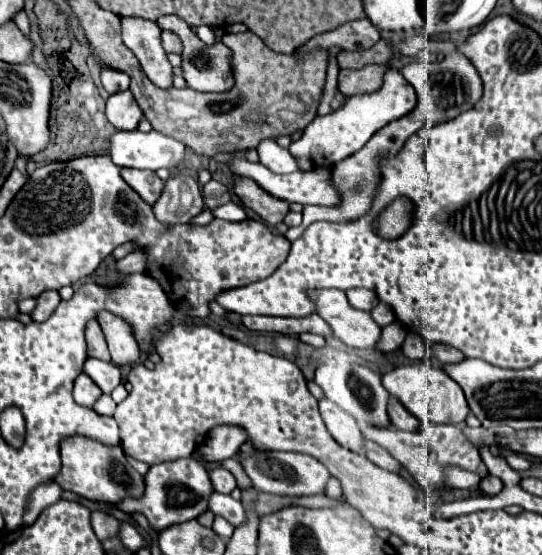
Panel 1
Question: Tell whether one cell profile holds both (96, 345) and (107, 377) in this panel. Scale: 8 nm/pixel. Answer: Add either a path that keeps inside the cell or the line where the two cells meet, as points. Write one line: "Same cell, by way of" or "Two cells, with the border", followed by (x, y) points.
Two cells, with the border (88, 357), (100, 359), (101, 361), (112, 362)

